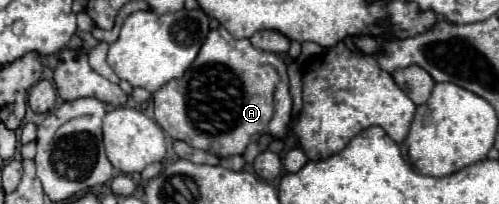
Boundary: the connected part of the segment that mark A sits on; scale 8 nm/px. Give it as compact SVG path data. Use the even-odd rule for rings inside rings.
M224 26L208 34L192 68L180 80L170 80L154 92L156 122L172 138L220 158L244 154L246 146L262 134L286 138L290 112L292 96L284 60L274 52L254 52L248 38L232 38Z

